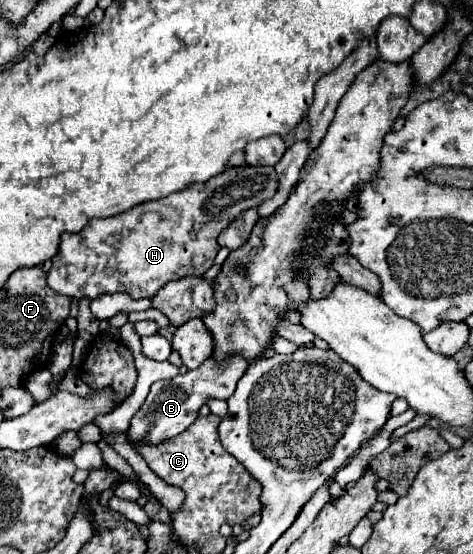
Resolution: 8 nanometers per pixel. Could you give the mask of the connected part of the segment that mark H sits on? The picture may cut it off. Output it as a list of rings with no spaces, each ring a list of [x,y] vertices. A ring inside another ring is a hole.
[[[230,166],[212,180],[190,184],[184,190],[174,192],[172,196],[166,196],[162,200],[138,204],[136,208],[130,208],[128,212],[114,218],[90,220],[90,224],[82,232],[60,236],[60,250],[52,258],[52,270],[48,272],[48,286],[54,292],[74,298],[96,298],[104,292],[126,292],[134,300],[152,298],[170,280],[178,280],[190,274],[202,276],[220,250],[220,244],[216,242],[220,230],[226,228],[240,212],[272,198],[276,186],[278,182],[272,166]]]

